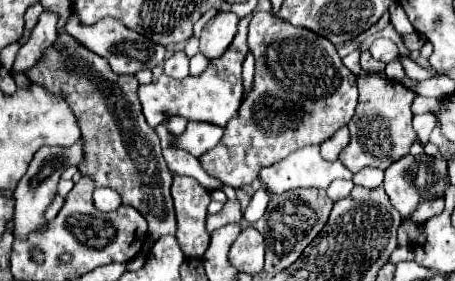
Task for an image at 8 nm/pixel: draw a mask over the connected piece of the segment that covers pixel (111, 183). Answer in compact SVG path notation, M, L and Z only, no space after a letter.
M59 32L55 44L47 48L41 60L25 70L25 74L31 82L45 86L49 92L61 94L73 108L85 140L85 160L79 166L81 176L91 178L97 188L113 188L123 204L133 206L143 214L149 224L149 240L175 234L177 220L169 192L173 174L161 154L157 132L145 122L141 112L137 78L133 74L115 74L105 58L87 50L67 32Z

